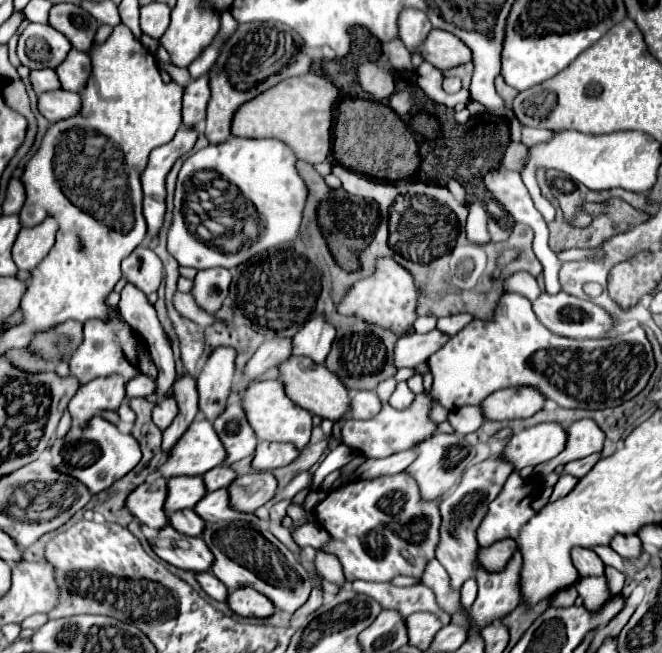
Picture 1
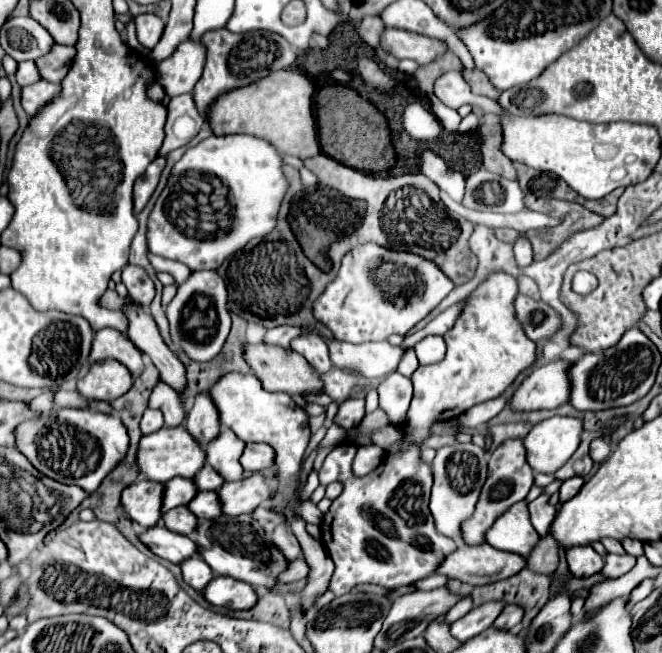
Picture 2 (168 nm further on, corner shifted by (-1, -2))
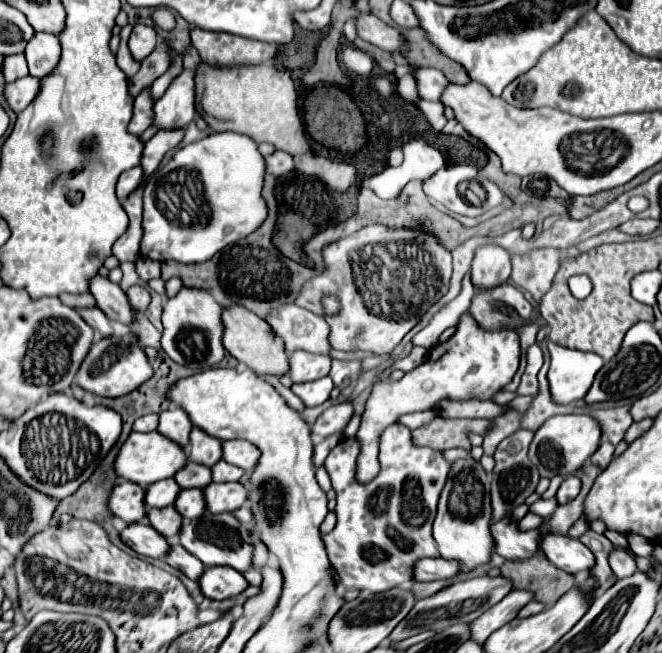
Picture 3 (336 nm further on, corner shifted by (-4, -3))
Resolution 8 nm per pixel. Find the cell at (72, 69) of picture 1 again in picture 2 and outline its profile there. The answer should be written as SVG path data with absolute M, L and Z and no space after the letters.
M53 45L53 49L37 59L37 67L41 71L41 77L45 81L51 81L51 83L61 83L61 79L65 79L65 75L69 73L69 67L73 63L73 57L77 55L75 47L67 47L67 45Z

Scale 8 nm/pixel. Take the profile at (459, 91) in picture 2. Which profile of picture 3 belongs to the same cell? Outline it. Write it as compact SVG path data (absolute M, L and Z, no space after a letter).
M418 68L414 72L414 78L416 78L418 96L424 100L436 100L438 102L444 86L448 84L448 78L436 68Z

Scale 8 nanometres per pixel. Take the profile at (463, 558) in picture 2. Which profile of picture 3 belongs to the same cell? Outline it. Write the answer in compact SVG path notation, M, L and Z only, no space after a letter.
M424 558L414 564L414 582L434 582L434 580L450 580L456 576L458 564L442 558Z

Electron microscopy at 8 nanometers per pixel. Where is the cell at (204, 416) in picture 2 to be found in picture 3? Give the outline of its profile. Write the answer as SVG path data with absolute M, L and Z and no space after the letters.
M194 426L192 434L190 434L188 460L212 468L220 458L222 458L222 442L208 436L206 432L202 432L200 428Z

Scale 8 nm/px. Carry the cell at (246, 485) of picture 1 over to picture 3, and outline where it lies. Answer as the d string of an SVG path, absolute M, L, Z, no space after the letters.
M210 482L206 488L202 488L204 492L204 502L208 504L208 512L232 512L236 508L240 508L246 500L246 488L240 482L228 482L228 484L216 484Z

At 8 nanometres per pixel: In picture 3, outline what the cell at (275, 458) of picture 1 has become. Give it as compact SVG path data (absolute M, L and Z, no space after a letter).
M226 440L222 442L222 458L242 470L252 470L260 458L260 450L246 440Z

